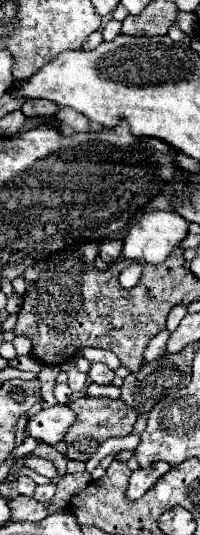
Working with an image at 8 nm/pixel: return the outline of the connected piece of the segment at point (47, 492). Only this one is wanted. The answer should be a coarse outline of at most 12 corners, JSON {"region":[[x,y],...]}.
{"region":[[55,484],[37,486],[33,498],[49,502],[55,496]]}

